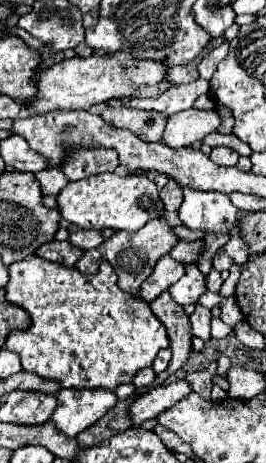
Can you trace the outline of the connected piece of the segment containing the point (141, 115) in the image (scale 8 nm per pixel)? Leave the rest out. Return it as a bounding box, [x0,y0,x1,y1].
[102,106,166,142]

